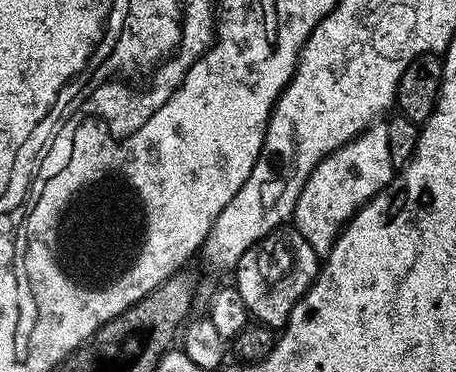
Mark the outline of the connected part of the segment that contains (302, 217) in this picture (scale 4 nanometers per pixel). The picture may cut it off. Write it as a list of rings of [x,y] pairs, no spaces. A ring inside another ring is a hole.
[[[376,123],[342,149],[336,149],[311,172],[311,178],[297,199],[293,227],[305,235],[305,243],[320,257],[326,258],[333,243],[353,215],[375,198],[394,179],[397,164],[391,158],[391,137],[383,123]]]

